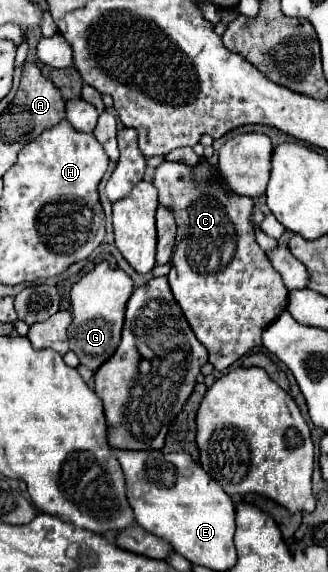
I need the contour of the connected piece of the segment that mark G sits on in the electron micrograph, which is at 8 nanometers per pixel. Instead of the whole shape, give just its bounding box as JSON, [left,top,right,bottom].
[68,262,134,370]

